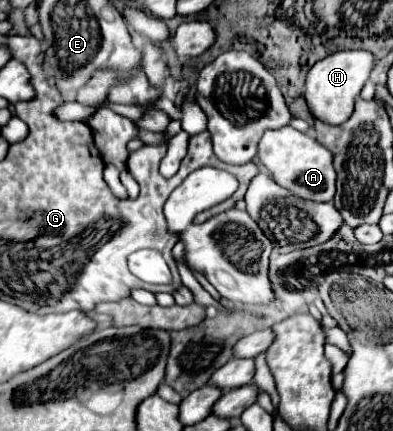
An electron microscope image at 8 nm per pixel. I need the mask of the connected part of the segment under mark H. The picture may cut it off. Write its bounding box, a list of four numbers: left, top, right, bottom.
[304,50,374,126]

